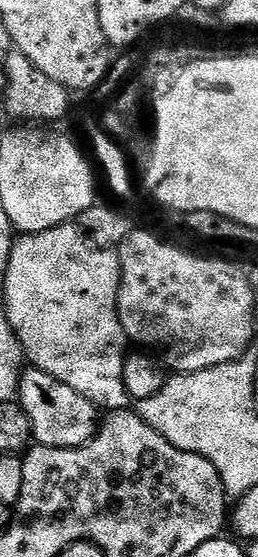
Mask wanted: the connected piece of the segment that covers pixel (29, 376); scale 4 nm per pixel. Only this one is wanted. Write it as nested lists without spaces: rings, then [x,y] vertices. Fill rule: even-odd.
[[[28,368],[20,375],[18,391],[20,407],[30,416],[32,437],[39,445],[50,448],[78,448],[84,446],[96,435],[98,429],[98,408],[86,396],[78,396],[74,388],[54,380],[50,372]]]

